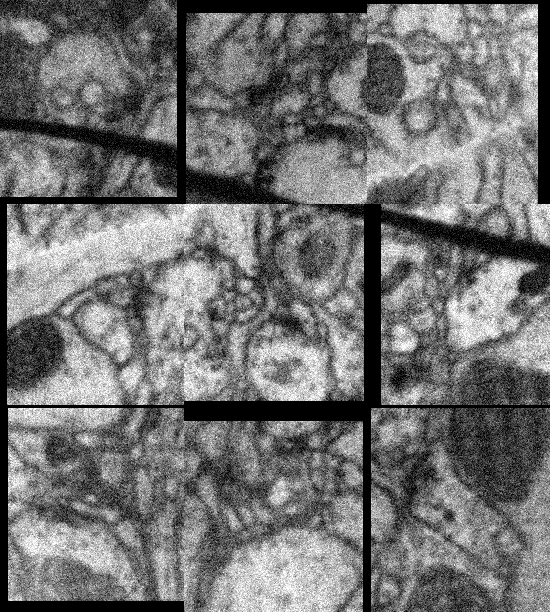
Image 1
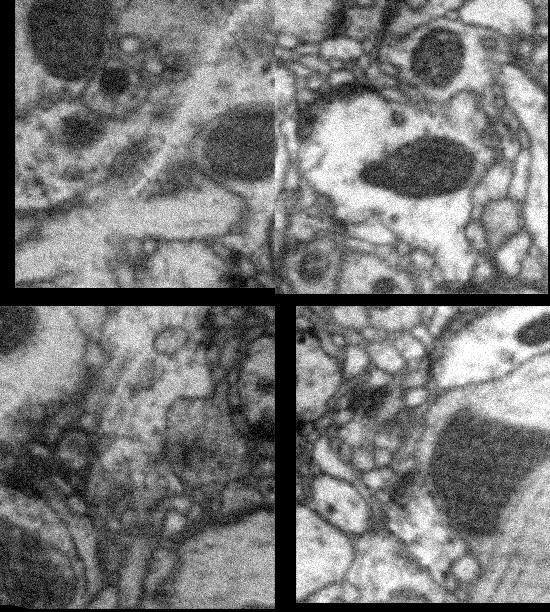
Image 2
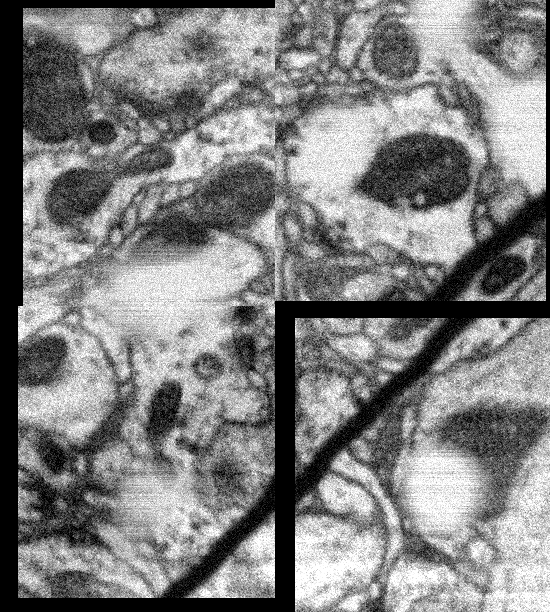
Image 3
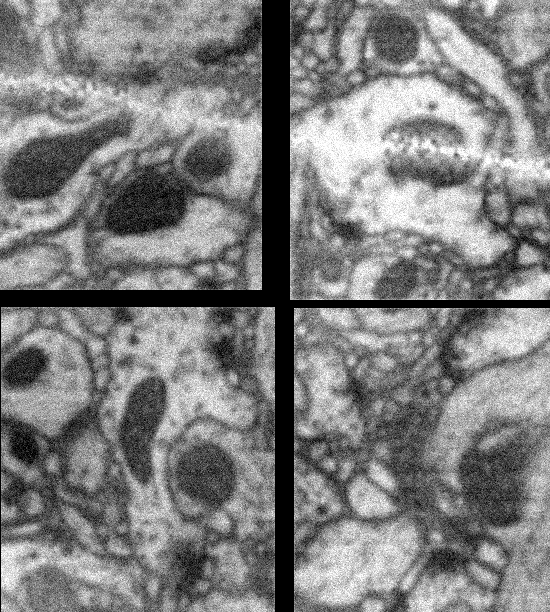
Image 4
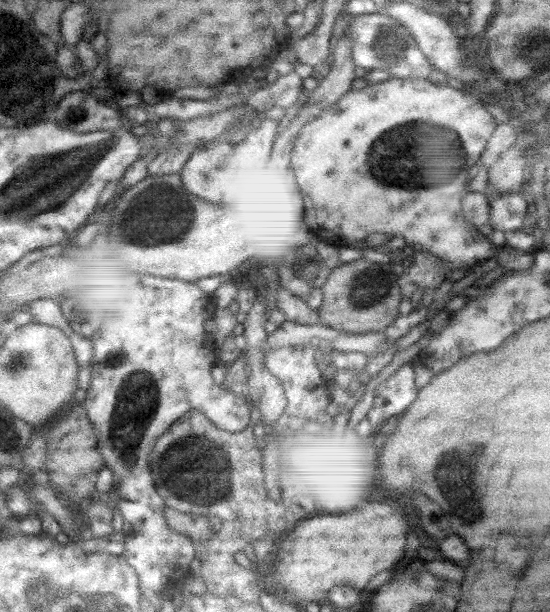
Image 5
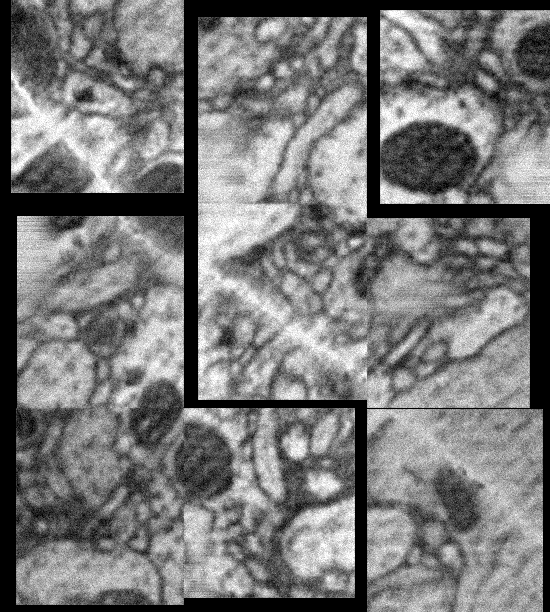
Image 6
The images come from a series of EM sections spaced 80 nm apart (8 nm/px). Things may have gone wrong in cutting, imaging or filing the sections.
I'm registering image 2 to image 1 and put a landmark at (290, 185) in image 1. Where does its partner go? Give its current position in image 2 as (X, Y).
(327, 133)

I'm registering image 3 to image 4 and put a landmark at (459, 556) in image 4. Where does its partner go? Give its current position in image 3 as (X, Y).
(436, 551)

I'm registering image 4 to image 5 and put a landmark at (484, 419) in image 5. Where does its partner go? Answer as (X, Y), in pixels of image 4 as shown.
(513, 422)

